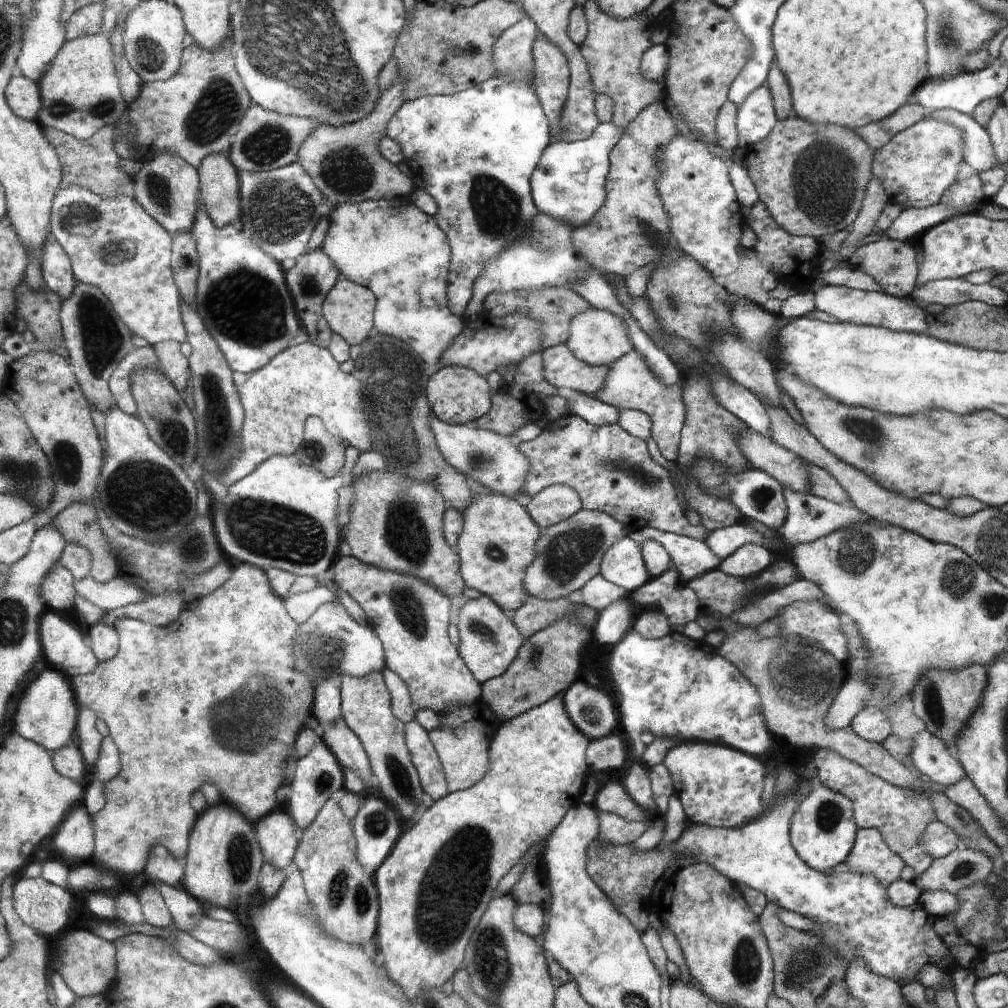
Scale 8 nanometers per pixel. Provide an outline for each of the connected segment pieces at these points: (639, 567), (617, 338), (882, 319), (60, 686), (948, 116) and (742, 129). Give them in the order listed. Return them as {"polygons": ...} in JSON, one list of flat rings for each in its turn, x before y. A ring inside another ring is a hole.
{"polygons":[[[628,534,603,554,599,573,616,586,624,587,628,595,651,579,643,559,642,546]],[[588,307,572,317,566,345,582,362,607,367,634,350,625,320,620,315,600,307]],[[822,285,813,290,813,301,816,310,838,318,841,323,848,322,855,325,884,327,896,332,929,335,925,310,910,298,901,299,878,291,852,290,845,286]],[[50,665,48,670,40,674,38,680,34,680,26,696,22,698,22,704,17,712,16,730,26,738,43,744,54,753,72,744,72,736,79,728,80,713,80,702,78,702,71,678,62,670,58,670,56,666]],[[948,108,934,110,928,115,940,121,947,121,964,132,962,160,970,168,974,168,976,172,980,173,994,168,998,164,987,131,976,123,972,116]],[[765,84,754,90,739,107,738,122,741,148,764,141,771,135,777,122,770,90]]]}

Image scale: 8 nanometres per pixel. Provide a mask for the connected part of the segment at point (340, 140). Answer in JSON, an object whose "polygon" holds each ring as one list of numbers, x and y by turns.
{"polygon":[[400,76,384,91,378,99,374,112,362,121,343,127,332,125,317,126,311,135,302,141,297,152,300,163,315,181,315,185,335,207,340,203,359,203,363,200,393,199,410,197,414,192,414,181,388,162,380,152,380,141,386,137,386,129,391,116,402,106,407,82]]}

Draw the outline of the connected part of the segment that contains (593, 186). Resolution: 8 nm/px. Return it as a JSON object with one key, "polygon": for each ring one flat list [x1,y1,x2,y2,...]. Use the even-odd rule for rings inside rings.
{"polygon":[[602,122,584,140,560,141,550,144,544,150,543,157,539,159,539,167,531,178,531,192,532,196,534,196,535,206,539,212,548,214,548,216,552,216,556,220,568,222,572,226,572,229,576,230,582,224,586,225,586,222,590,218,595,217,596,212,604,206,604,202,607,202,607,177,610,173,611,152,615,149,616,144,620,142,622,134,624,134,624,130,628,126,630,124,618,126,614,122]]}

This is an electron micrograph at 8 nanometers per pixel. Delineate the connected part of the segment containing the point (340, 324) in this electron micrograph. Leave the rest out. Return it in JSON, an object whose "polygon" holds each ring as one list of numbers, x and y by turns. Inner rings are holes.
{"polygon":[[340,277,323,302,323,315,334,334,342,336,350,346,362,345,372,328,376,299,368,287]]}

